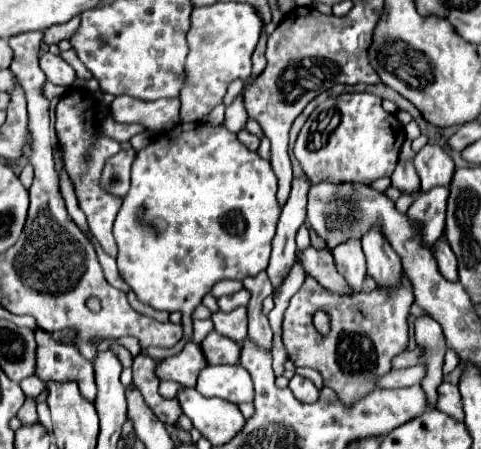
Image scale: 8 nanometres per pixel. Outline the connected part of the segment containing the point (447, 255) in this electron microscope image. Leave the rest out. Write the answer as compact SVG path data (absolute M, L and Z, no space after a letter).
M444 234L436 240L436 244L432 246L432 250L434 250L434 256L436 256L436 262L438 262L438 268L440 268L442 276L448 278L448 280L452 280L452 282L456 282L458 280L456 256L450 250L450 244L448 244L448 240L446 240Z

